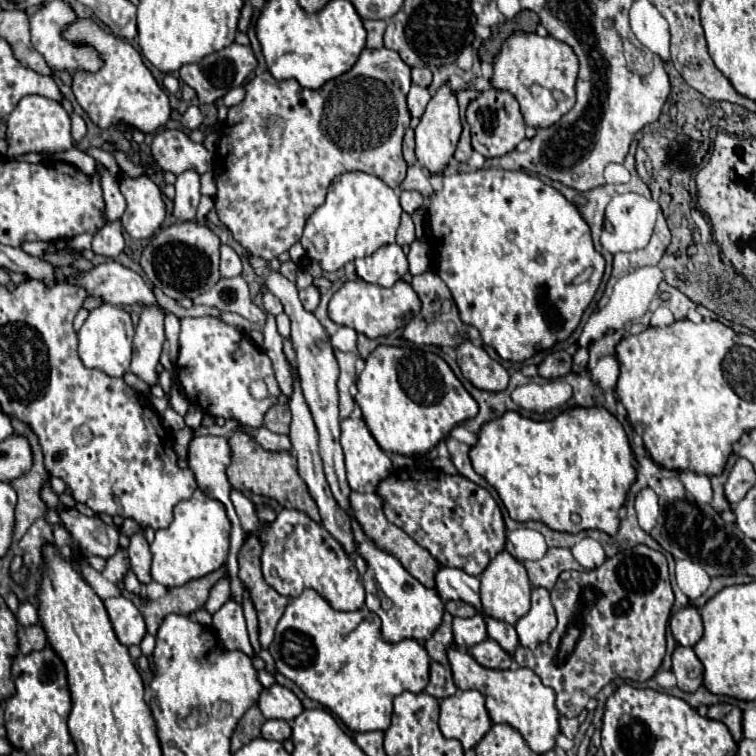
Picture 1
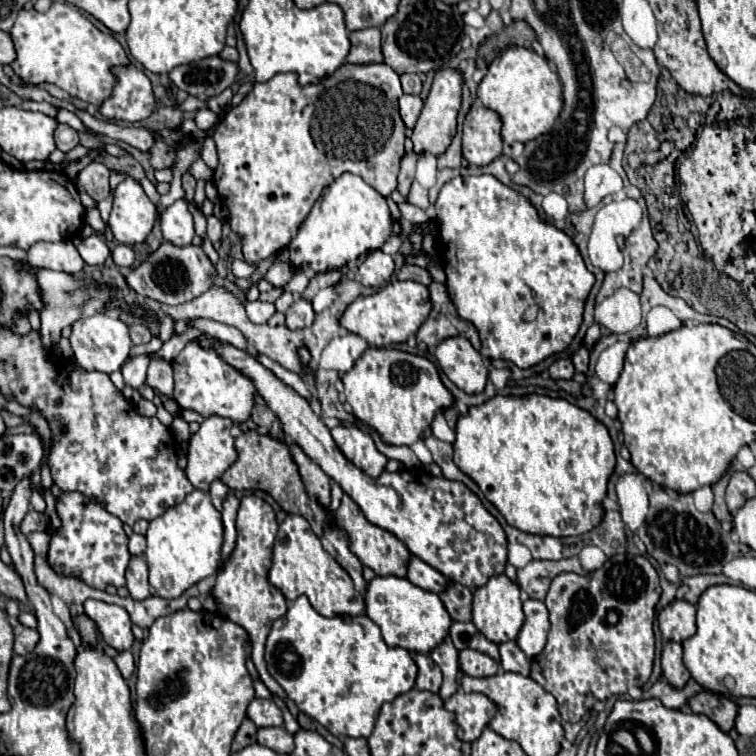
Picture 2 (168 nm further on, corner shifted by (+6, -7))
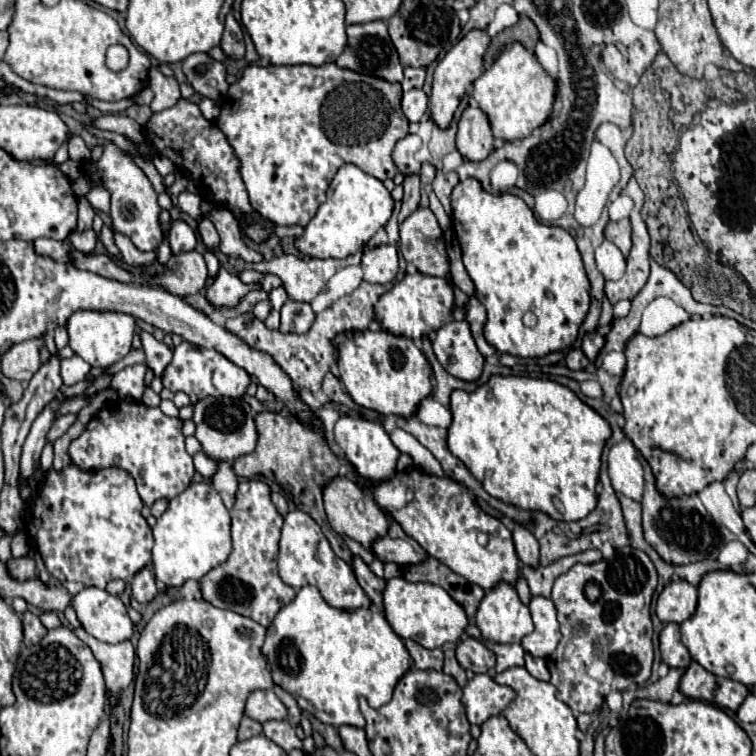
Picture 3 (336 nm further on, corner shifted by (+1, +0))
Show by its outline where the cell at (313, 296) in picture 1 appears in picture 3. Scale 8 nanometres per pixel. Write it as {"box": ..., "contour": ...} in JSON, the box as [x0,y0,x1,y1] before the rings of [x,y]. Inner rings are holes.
{"box":[281,301,315,333],"contour":[[[287,301],[281,309],[281,331],[283,333],[305,333],[315,321],[315,313],[309,303]]]}

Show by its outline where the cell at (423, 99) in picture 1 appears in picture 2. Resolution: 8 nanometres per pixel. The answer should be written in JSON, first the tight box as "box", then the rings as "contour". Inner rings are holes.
{"box":[400,94,422,130],"contour":[[[404,94],[400,98],[400,116],[402,116],[402,120],[404,120],[404,124],[406,124],[408,130],[414,128],[420,112],[422,112],[422,98],[420,96],[408,96],[408,94]]]}

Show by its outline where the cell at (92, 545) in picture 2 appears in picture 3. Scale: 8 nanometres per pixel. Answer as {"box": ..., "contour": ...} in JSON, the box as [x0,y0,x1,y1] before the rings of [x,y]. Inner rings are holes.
{"box":[25,465,153,589],"contour":[[[69,465],[61,473],[53,469],[49,471],[35,503],[31,503],[27,511],[25,525],[29,537],[35,537],[35,545],[45,561],[45,567],[57,581],[81,581],[89,587],[105,589],[111,579],[131,581],[133,575],[151,561],[153,537],[147,521],[141,517],[141,509],[143,503],[139,499],[135,481],[127,471],[117,467],[103,471],[81,471],[75,465]]]}

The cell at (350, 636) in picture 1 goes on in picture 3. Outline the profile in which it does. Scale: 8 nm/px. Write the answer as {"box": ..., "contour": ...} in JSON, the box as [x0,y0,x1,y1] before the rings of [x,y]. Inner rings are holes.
{"box":[263,585,411,727],"contour":[[[311,585],[301,587],[297,597],[277,613],[267,629],[263,655],[267,657],[273,681],[289,691],[305,713],[311,713],[321,723],[333,727],[365,727],[363,713],[359,711],[359,697],[365,697],[373,709],[379,709],[391,701],[395,685],[411,669],[411,655],[407,655],[403,639],[389,627],[383,611],[373,607],[355,611],[335,609],[327,605],[321,593]]]}

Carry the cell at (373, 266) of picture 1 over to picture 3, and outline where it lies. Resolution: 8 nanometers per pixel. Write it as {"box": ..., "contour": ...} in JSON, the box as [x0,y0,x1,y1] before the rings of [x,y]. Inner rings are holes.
{"box":[361,245,399,283],"contour":[[[379,245],[373,249],[365,249],[361,267],[365,271],[365,281],[389,283],[395,279],[397,269],[399,269],[397,249],[393,245]]]}

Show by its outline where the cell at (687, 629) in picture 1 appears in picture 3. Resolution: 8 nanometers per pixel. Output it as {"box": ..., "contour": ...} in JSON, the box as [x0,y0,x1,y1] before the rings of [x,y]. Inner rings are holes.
{"box":[657,579,697,623],"contour":[[[675,579],[669,583],[659,599],[657,599],[657,617],[661,623],[677,623],[691,619],[691,615],[697,609],[697,587],[689,585],[683,579]]]}

